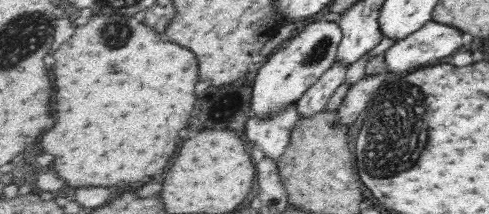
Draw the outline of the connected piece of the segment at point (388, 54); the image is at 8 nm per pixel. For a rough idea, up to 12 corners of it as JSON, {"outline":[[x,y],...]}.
{"outline":[[429,21],[391,45],[392,77],[433,65],[461,47],[461,33]]}

